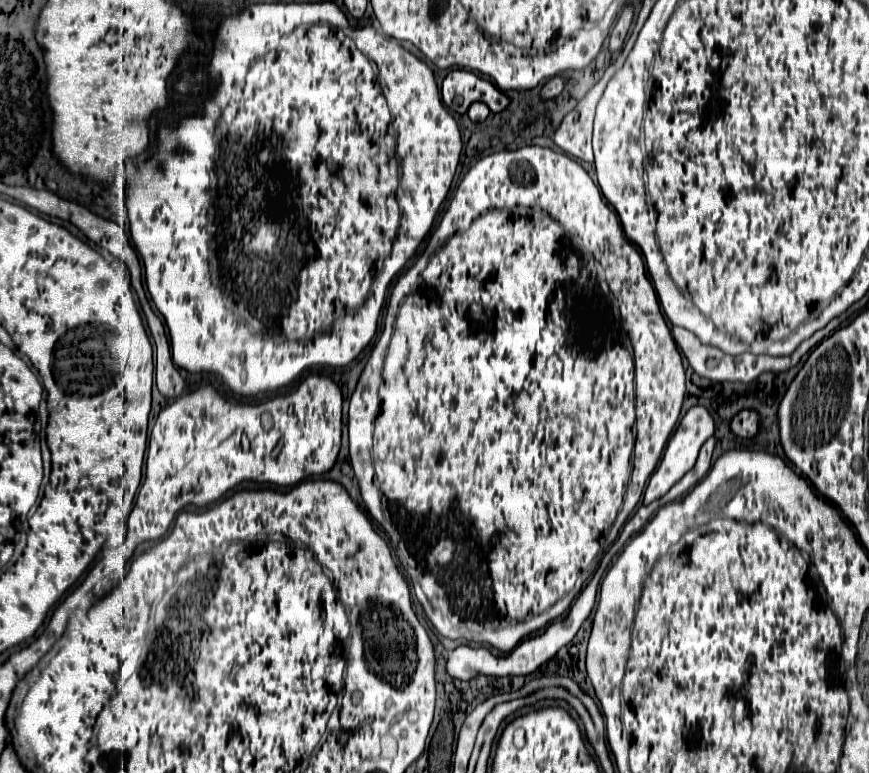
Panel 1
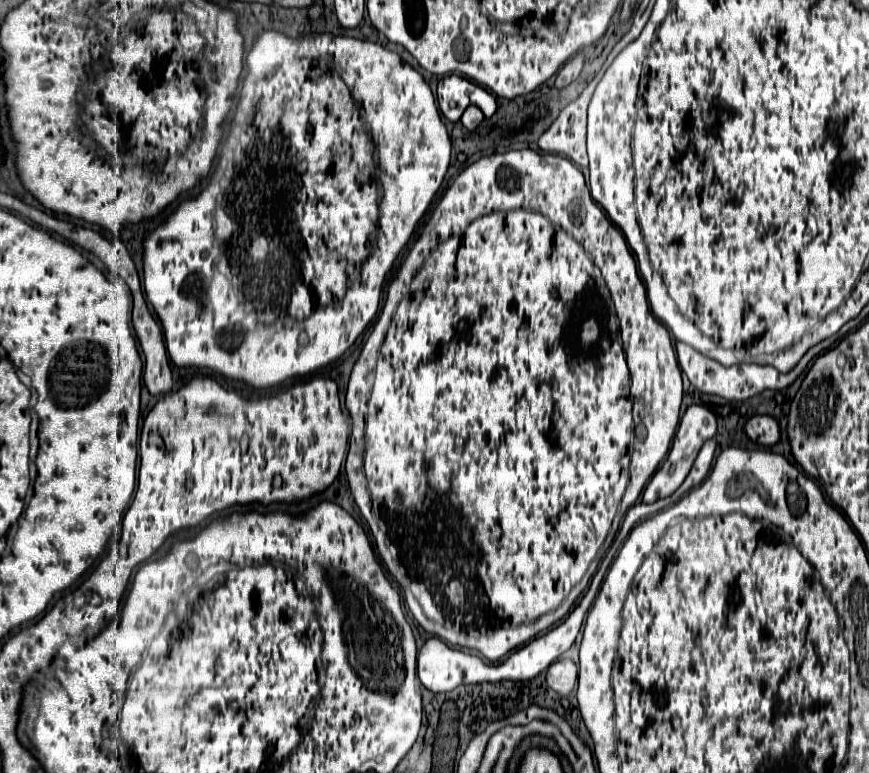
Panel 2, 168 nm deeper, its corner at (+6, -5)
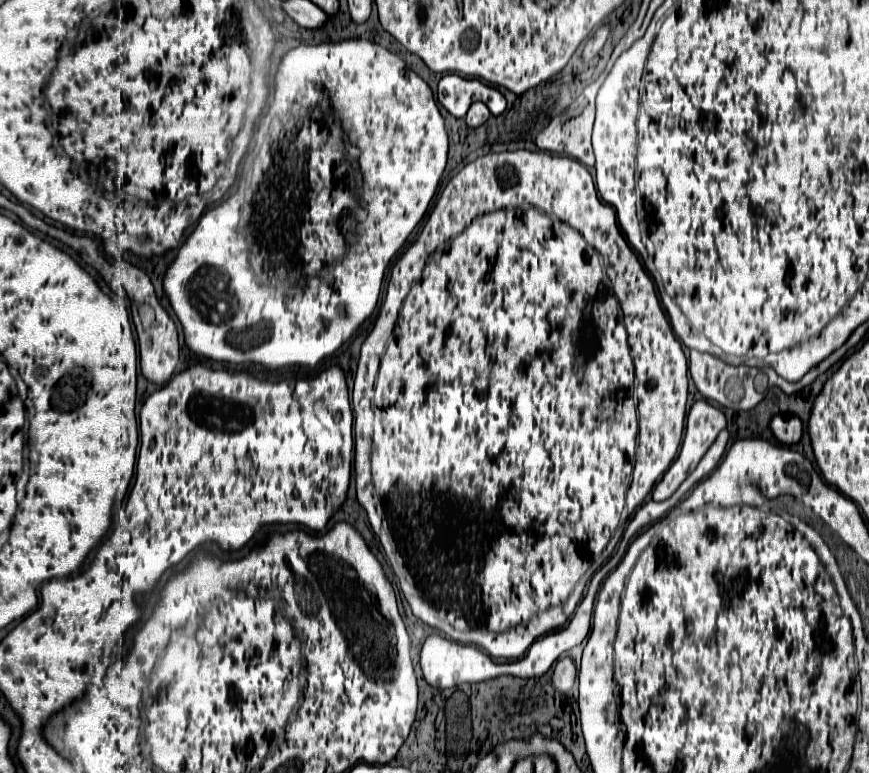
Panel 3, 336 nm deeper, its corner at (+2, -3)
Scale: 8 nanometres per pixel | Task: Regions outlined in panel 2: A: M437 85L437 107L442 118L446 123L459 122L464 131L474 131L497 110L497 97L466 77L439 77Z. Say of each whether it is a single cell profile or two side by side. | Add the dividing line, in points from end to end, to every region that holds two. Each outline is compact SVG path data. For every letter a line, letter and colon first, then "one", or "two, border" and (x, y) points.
A: two, border (485, 117), (474, 104), (470, 104), (461, 114), (460, 122)

